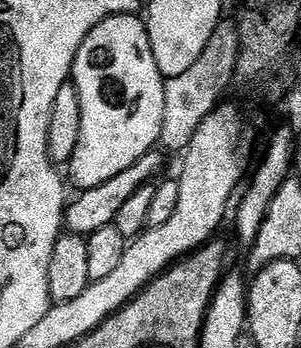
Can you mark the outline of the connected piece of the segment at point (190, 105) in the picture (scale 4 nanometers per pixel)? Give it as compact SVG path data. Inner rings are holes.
M220 22L209 38L201 58L197 58L197 62L193 62L193 66L189 66L185 74L170 77L169 82L165 83L165 118L159 138L168 153L186 153L189 142L193 142L193 134L197 134L197 126L201 126L207 115L220 107L231 79L236 79L238 67L239 42L236 25Z

